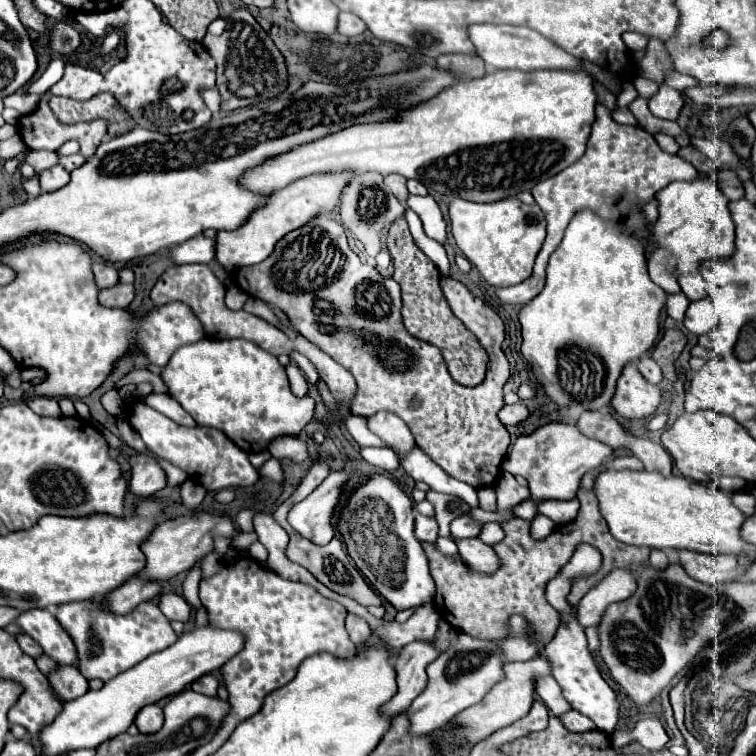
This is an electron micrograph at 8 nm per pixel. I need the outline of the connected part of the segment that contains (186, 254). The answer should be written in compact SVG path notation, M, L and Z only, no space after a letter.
M198 235L168 251L170 251L174 265L184 265L184 263L210 263L214 259L214 249L216 249L214 239Z

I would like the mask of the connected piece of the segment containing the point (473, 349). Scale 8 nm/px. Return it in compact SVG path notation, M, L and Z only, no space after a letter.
M404 217L396 219L390 227L388 233L388 249L392 253L392 261L394 261L394 279L400 283L402 287L402 317L404 317L404 325L406 331L420 339L426 341L434 347L438 347L442 351L442 357L446 361L446 367L452 375L452 379L460 385L466 387L476 387L484 381L486 377L486 367L488 367L488 353L484 351L484 347L478 343L476 335L472 331L468 331L462 321L450 311L442 289L440 289L440 271L438 267L414 245L414 239L408 231L408 223Z

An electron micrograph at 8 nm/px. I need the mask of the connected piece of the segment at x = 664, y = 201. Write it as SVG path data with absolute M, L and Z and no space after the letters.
M718 177L692 181L672 181L658 191L660 217L652 225L652 241L656 247L670 249L678 257L678 277L698 271L700 261L714 257L730 257L734 253L734 221L730 217L730 199L722 193Z

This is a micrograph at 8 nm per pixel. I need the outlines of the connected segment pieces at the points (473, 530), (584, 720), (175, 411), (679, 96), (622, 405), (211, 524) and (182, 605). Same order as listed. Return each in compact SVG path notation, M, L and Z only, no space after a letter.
M464 515L464 517L458 517L452 521L450 525L450 535L454 539L462 539L462 537L478 537L478 533L482 531L482 523L472 519L470 515Z
M568 711L568 713L564 713L562 717L562 723L570 729L570 731L590 731L590 729L594 729L596 725L594 725L594 721L592 719L588 719L586 715L582 715L582 713L578 713L578 711Z
M151 393L144 398L144 403L163 413L179 425L186 427L197 426L194 419L192 419L192 417L181 407L181 405L169 394Z
M662 85L660 91L648 101L648 107L656 117L670 119L670 121L676 121L682 105L684 105L684 93L668 85Z
M628 363L618 377L612 407L618 415L626 419L642 419L650 417L656 411L660 397L662 391L656 385L646 383L638 369L632 363Z
M206 511L178 517L172 521L164 521L154 529L154 533L142 545L142 551L146 553L146 567L138 575L158 579L158 581L168 581L174 575L192 569L196 565L196 561L200 561L208 553L212 553L216 537L232 537L234 533L236 533L236 521L232 517L206 513Z
M162 593L158 607L170 621L184 621L186 623L192 613L192 607L188 605L188 601L176 593Z

